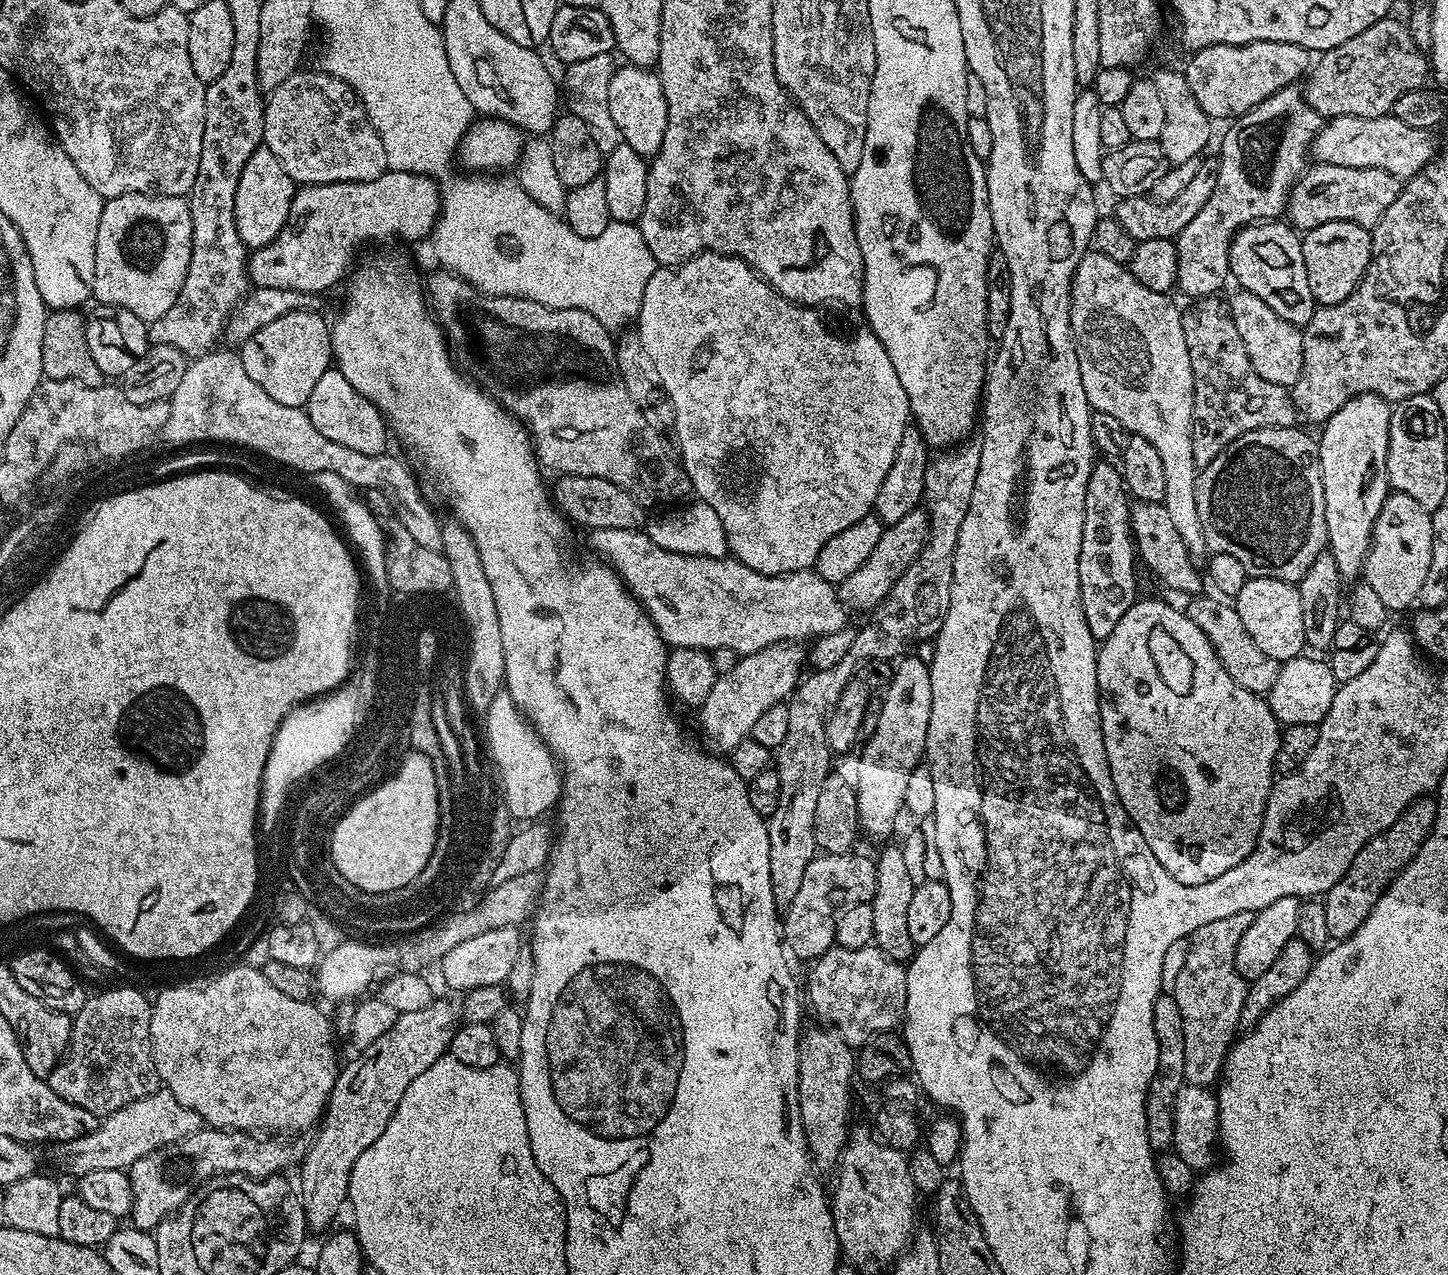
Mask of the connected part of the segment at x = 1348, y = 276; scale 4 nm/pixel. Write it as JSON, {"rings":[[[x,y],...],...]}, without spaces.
{"rings":[[[1322,222],[1322,226],[1307,229],[1302,239],[1306,278],[1317,305],[1327,306],[1345,300],[1360,285],[1372,261],[1371,231],[1354,222]]]}

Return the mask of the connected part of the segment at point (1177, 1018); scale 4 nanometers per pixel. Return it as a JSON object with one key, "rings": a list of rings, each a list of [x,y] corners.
{"rings":[[[1162,994],[1154,1002],[1154,1034],[1158,1034],[1158,1062],[1160,1069],[1154,1074],[1146,1101],[1146,1128],[1153,1149],[1157,1153],[1165,1153],[1172,1148],[1174,1138],[1174,1106],[1178,1098],[1178,1090],[1183,1088],[1184,1059],[1186,1058],[1186,1042],[1182,1034],[1182,1010],[1178,1010],[1178,1002],[1171,994]]]}

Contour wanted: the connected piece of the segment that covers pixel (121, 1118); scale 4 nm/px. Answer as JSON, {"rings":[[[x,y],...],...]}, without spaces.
{"rings":[[[161,1090],[142,1098],[138,1102],[130,1102],[130,1106],[122,1106],[122,1110],[111,1112],[97,1123],[95,1130],[77,1140],[65,1144],[57,1144],[51,1150],[56,1164],[73,1178],[90,1174],[90,1170],[125,1170],[132,1167],[138,1158],[146,1158],[159,1148],[169,1148],[179,1140],[185,1140],[190,1134],[199,1132],[202,1121],[190,1106],[182,1106],[174,1094]]]}

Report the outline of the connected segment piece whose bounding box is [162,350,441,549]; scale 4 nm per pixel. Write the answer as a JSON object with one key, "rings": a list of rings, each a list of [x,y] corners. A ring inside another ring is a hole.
{"rings":[[[213,350],[204,356],[195,357],[189,363],[186,374],[182,374],[182,383],[178,385],[178,390],[174,390],[170,401],[170,418],[166,422],[162,436],[172,444],[190,444],[186,446],[200,446],[203,440],[217,440],[220,444],[241,444],[244,448],[249,448],[252,452],[261,452],[268,460],[273,460],[276,464],[285,464],[288,468],[297,468],[300,472],[311,474],[313,472],[329,472],[338,474],[347,484],[351,484],[353,489],[367,490],[368,492],[381,492],[386,497],[388,503],[392,505],[393,512],[410,530],[410,535],[414,537],[422,546],[430,546],[439,549],[440,546],[440,526],[441,521],[436,520],[430,505],[424,501],[424,496],[420,493],[420,488],[416,485],[414,477],[408,473],[408,468],[393,454],[362,454],[358,450],[349,450],[347,446],[338,446],[338,442],[330,442],[330,438],[318,434],[314,430],[314,422],[310,422],[307,411],[304,408],[294,406],[282,406],[282,402],[274,402],[250,374],[246,374],[246,366],[242,366],[242,358],[235,351],[220,352]]]}

